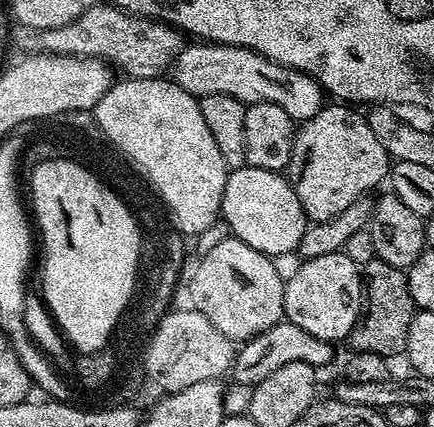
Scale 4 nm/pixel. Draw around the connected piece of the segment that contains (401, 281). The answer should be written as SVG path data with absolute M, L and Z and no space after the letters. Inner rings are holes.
M378 262L364 278L364 313L350 333L348 345L351 351L367 350L373 354L401 355L406 345L406 327L412 317L412 306L408 294L406 274L383 262ZM374 270L374 271L373 271Z

